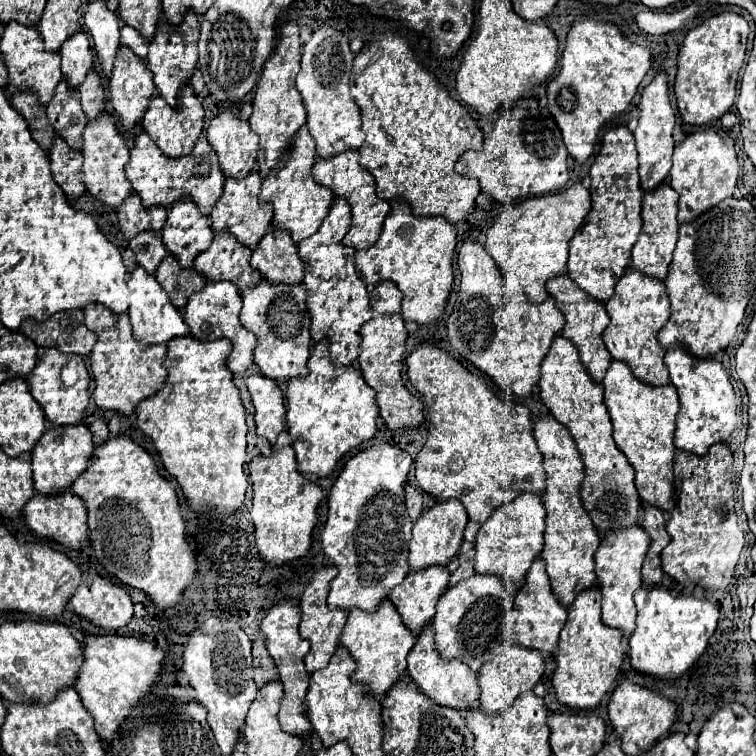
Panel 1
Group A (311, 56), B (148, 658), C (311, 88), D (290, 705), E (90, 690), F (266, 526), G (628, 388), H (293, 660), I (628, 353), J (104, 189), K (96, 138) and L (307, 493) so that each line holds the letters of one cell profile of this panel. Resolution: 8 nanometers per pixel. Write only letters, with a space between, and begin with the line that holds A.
A C
B E
D H
F L
G
I
J K

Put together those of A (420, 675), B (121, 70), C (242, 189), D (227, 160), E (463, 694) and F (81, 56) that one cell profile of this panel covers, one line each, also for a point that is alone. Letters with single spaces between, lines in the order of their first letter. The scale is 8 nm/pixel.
A E
B
C
D
F

